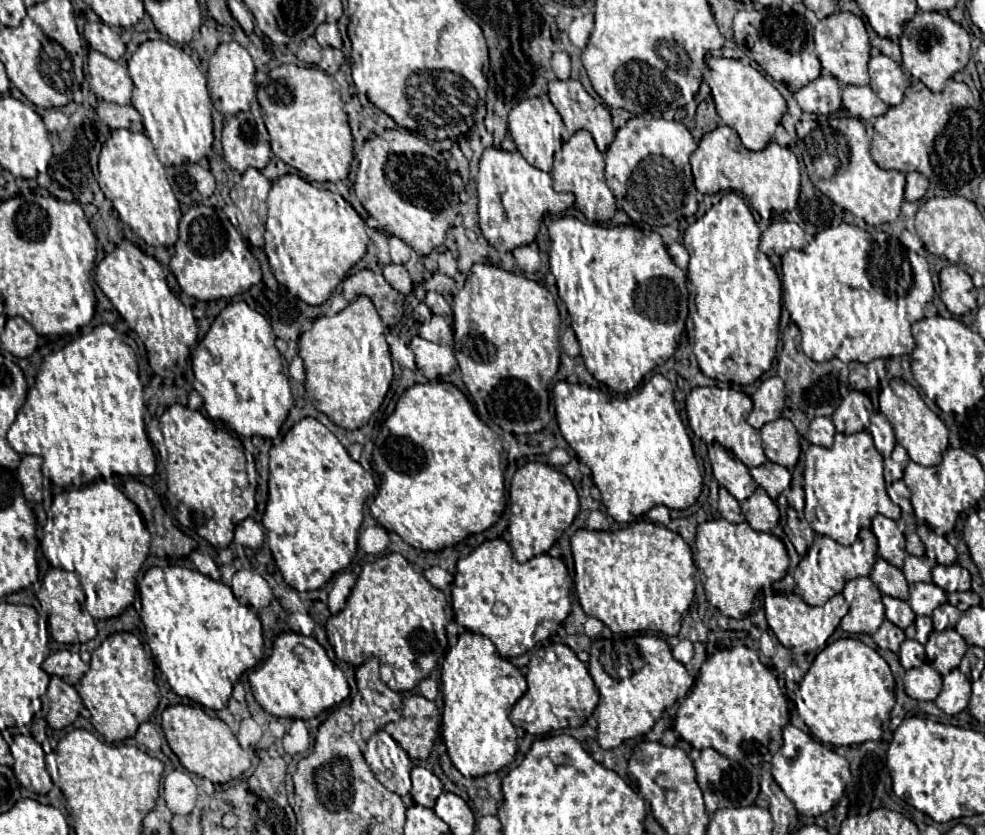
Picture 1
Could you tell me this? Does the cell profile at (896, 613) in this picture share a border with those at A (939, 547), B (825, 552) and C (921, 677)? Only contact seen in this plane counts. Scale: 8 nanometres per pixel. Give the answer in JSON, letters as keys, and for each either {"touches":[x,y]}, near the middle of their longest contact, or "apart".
{"A":"apart","B":"apart","C":"apart"}

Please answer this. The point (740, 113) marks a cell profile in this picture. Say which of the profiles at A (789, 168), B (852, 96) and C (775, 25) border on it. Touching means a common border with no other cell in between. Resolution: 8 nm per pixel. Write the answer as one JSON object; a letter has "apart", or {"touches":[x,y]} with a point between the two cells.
{"A":{"touches":[741,140]},"B":"apart","C":{"touches":[759,69]}}

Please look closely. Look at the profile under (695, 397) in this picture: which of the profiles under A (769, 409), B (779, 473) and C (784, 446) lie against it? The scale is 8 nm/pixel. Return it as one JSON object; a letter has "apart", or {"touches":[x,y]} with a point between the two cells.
{"A":{"touches":[750,413]},"B":{"touches":[759,464]},"C":{"touches":[762,445]}}

